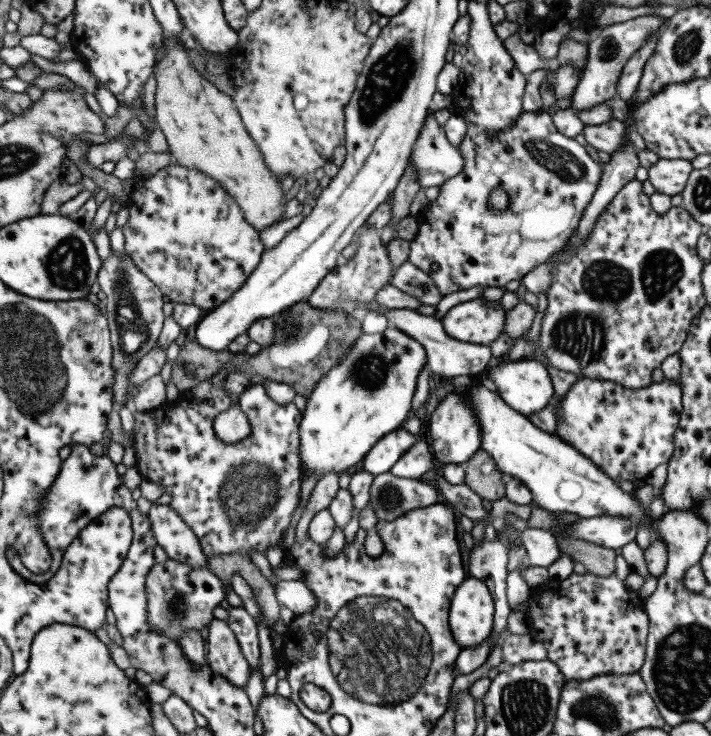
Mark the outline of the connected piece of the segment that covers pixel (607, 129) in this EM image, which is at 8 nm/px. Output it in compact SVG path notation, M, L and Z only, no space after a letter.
M616 119L609 120L603 125L585 125L582 133L588 144L609 155L625 143L625 124Z

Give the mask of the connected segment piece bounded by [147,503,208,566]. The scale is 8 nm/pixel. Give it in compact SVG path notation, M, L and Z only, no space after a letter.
M153 503L147 515L157 544L166 551L170 559L190 566L208 565L208 558L194 531L172 508Z

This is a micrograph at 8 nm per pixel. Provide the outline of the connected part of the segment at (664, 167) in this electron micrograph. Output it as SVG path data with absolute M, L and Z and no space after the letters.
M659 159L656 164L647 168L648 180L654 185L656 193L672 197L685 189L693 169L690 161Z

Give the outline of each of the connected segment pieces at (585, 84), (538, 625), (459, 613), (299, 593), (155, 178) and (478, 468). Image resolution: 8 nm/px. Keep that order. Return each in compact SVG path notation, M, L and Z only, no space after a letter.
M640 16L628 22L602 28L600 35L588 43L589 53L586 66L575 91L571 94L572 108L581 111L600 103L606 103L616 97L616 85L625 62L630 60L630 57L641 48L651 34L655 34L660 27L666 25L667 19L662 16Z
M622 554L615 558L614 574L601 577L578 569L567 579L563 579L553 594L534 594L528 600L526 619L529 636L546 649L547 659L554 662L565 680L588 680L599 674L632 674L639 672L645 661L645 647L649 634L649 618L643 607L630 608L630 592L625 587L625 579L632 571Z
M468 576L451 598L449 625L461 649L482 644L493 630L494 599L485 582Z
M278 581L275 595L278 602L287 606L296 616L310 612L317 605L317 598L304 581Z
M169 165L166 168L157 170L150 178L137 179L133 184L130 192L130 201L127 204L129 218L123 225L123 233L125 236L125 251L127 255L134 261L134 264L163 292L170 298L174 304L195 304L206 312L220 306L225 300L228 300L243 284L246 279L254 272L258 266L261 256L265 253L264 244L261 240L259 232L246 222L242 209L236 204L226 190L218 184L213 178L207 176L196 169L186 169L179 165Z
M481 448L466 463L463 483L478 497L494 502L505 496L504 474L498 470L496 461L486 450Z

